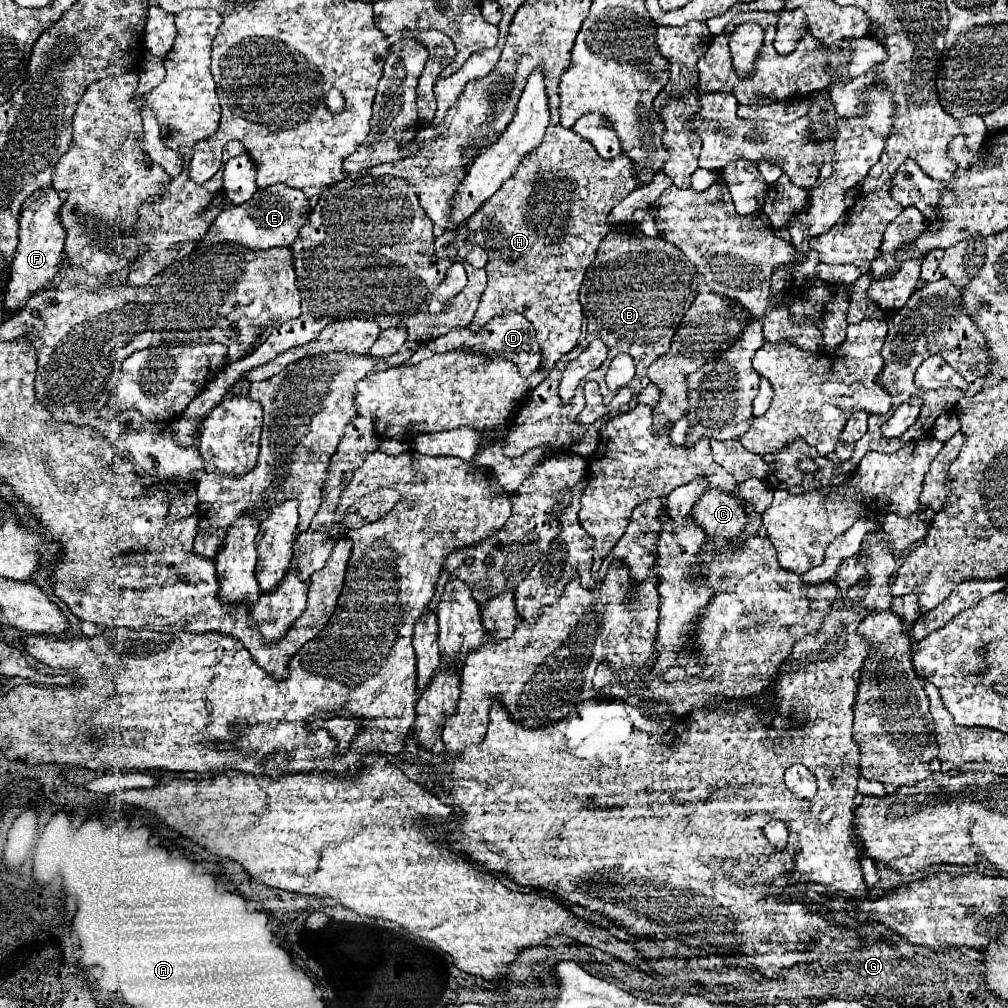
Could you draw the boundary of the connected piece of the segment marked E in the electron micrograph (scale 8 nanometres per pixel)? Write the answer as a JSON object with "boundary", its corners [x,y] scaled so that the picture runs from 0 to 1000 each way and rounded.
{"boundary":[[[272,182],[264,188],[256,188],[248,199],[240,203],[224,205],[208,223],[206,231],[198,243],[210,243],[218,239],[238,241],[246,247],[268,247],[268,245],[288,245],[298,231],[298,225],[304,221],[310,205],[304,193],[298,188],[286,186],[282,182]]]}

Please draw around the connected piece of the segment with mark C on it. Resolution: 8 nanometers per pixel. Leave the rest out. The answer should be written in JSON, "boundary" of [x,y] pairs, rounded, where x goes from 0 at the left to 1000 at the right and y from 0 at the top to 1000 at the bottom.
{"boundary":[[[702,483],[692,499],[687,503],[685,513],[698,523],[704,535],[734,535],[736,525],[742,519],[738,497],[730,489],[718,489]]]}

